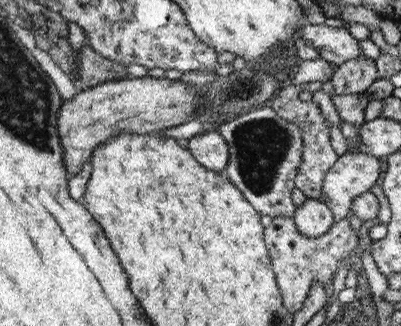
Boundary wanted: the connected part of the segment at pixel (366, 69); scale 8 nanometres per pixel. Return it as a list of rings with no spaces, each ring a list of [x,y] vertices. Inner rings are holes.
[[[353,58],[337,65],[331,77],[335,94],[363,93],[378,79],[375,61],[371,58]]]

